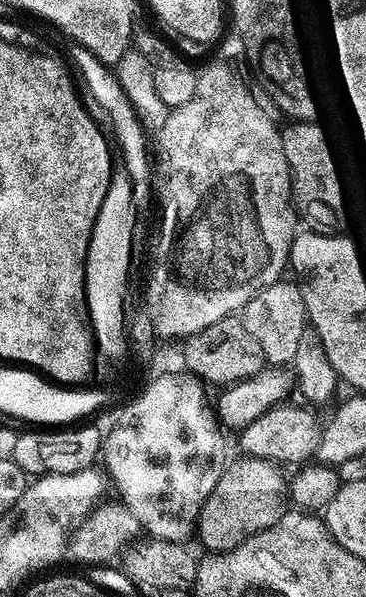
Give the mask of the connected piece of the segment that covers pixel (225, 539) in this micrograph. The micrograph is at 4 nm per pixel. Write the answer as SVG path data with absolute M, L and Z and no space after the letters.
M247 456L226 465L209 498L203 502L197 521L197 537L211 554L231 552L238 544L273 526L283 517L289 500L289 484L272 461Z

